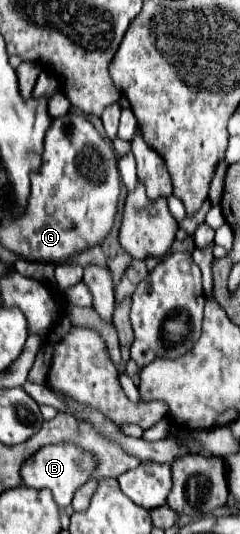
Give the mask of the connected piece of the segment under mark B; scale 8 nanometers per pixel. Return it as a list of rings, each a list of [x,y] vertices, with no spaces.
[[[56,443],[56,445],[46,445],[40,451],[36,451],[24,465],[22,465],[22,479],[26,487],[32,489],[50,489],[54,501],[60,507],[68,507],[72,503],[74,493],[92,479],[94,469],[98,467],[98,459],[92,453],[86,453],[78,445],[70,443]]]

